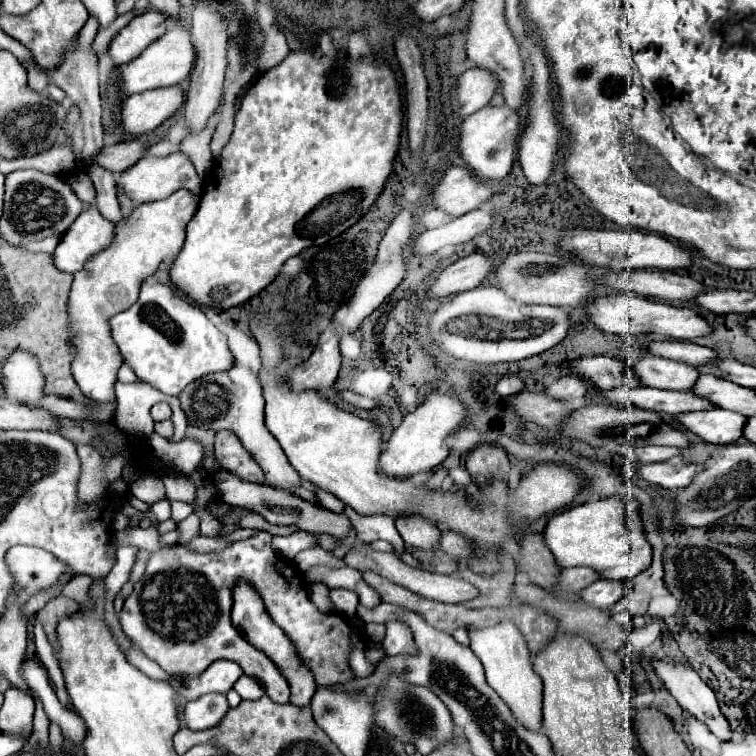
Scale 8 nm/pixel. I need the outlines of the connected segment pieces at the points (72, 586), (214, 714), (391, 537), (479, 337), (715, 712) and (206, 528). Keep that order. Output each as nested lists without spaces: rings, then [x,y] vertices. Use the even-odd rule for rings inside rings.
[[[79,574],[70,580],[58,595],[69,597],[80,605],[88,604],[88,590],[93,582],[89,575]]]
[[[208,694],[198,700],[186,702],[184,716],[190,730],[206,730],[216,726],[222,716],[228,712],[228,700],[226,694]]]
[[[346,506],[344,514],[350,518],[354,530],[356,530],[356,538],[362,542],[374,542],[374,540],[386,540],[394,546],[394,550],[398,554],[404,552],[404,544],[402,538],[398,534],[398,530],[394,528],[394,518],[384,516],[384,514],[374,514],[374,516],[362,516],[358,514],[354,508]]]
[[[478,286],[474,290],[456,294],[430,318],[430,334],[434,344],[456,360],[476,364],[514,362],[542,354],[560,344],[568,330],[570,314],[566,308],[518,304],[498,286]],[[468,316],[476,316],[478,320]]]
[[[652,660],[652,664],[656,668],[656,674],[662,678],[662,682],[682,708],[702,720],[720,740],[732,740],[730,724],[720,712],[714,692],[692,668],[686,668],[684,662],[678,660]]]
[[[196,508],[194,512],[196,512],[198,516],[202,516],[202,522],[200,522],[200,534],[202,534],[202,536],[215,537],[222,534],[222,524],[218,518],[210,516],[210,514],[208,514],[206,510],[202,510],[202,508]]]

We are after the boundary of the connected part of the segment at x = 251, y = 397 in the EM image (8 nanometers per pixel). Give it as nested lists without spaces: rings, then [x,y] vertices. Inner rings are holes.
[[[234,360],[232,368],[192,382],[188,388],[180,392],[178,398],[190,426],[194,424],[196,428],[204,428],[212,432],[220,432],[220,430],[232,432],[242,442],[242,446],[252,454],[258,466],[264,470],[264,476],[266,480],[270,480],[272,486],[280,486],[280,488],[300,486],[298,472],[294,472],[282,448],[276,444],[274,436],[270,436],[270,432],[264,426],[262,388],[258,384],[256,374],[250,368],[244,368],[238,364],[238,360]]]

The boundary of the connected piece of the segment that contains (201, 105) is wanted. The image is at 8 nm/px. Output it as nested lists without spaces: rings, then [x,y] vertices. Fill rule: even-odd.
[[[196,8],[194,10],[194,20],[192,20],[192,36],[194,36],[194,46],[196,46],[196,64],[190,74],[190,86],[186,92],[186,104],[184,104],[184,118],[192,132],[198,132],[206,126],[208,118],[214,114],[220,98],[222,98],[222,82],[224,82],[224,72],[226,72],[226,20],[216,18],[210,14],[206,8]]]

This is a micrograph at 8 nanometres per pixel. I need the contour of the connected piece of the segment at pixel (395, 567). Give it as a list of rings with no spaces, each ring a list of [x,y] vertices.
[[[350,552],[344,556],[344,562],[356,570],[362,570],[362,568],[370,568],[374,572],[378,572],[380,576],[386,576],[390,578],[394,584],[400,584],[424,598],[430,598],[430,600],[436,600],[436,602],[446,602],[446,604],[462,604],[466,600],[472,600],[478,596],[478,590],[462,580],[462,578],[454,578],[454,576],[442,576],[442,574],[434,574],[434,572],[426,572],[426,570],[418,570],[418,568],[412,568],[408,564],[404,564],[402,560],[398,560],[394,554],[386,554],[386,552],[368,552],[368,554],[360,554],[360,552]]]

